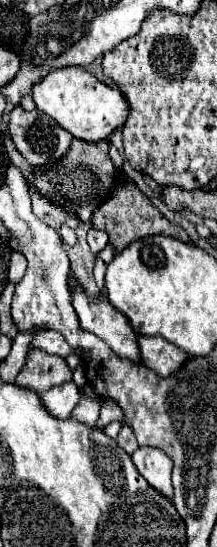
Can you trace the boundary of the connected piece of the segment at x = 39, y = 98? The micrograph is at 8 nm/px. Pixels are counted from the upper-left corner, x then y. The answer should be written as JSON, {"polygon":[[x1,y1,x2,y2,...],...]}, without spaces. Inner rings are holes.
{"polygon":[[64,67,64,69,52,71,42,81,34,83,32,99,36,107,42,113,56,119,60,127,70,131,74,137,90,141,90,143,108,139,110,133,126,121,126,115,130,109,118,89,106,87,82,67]]}

